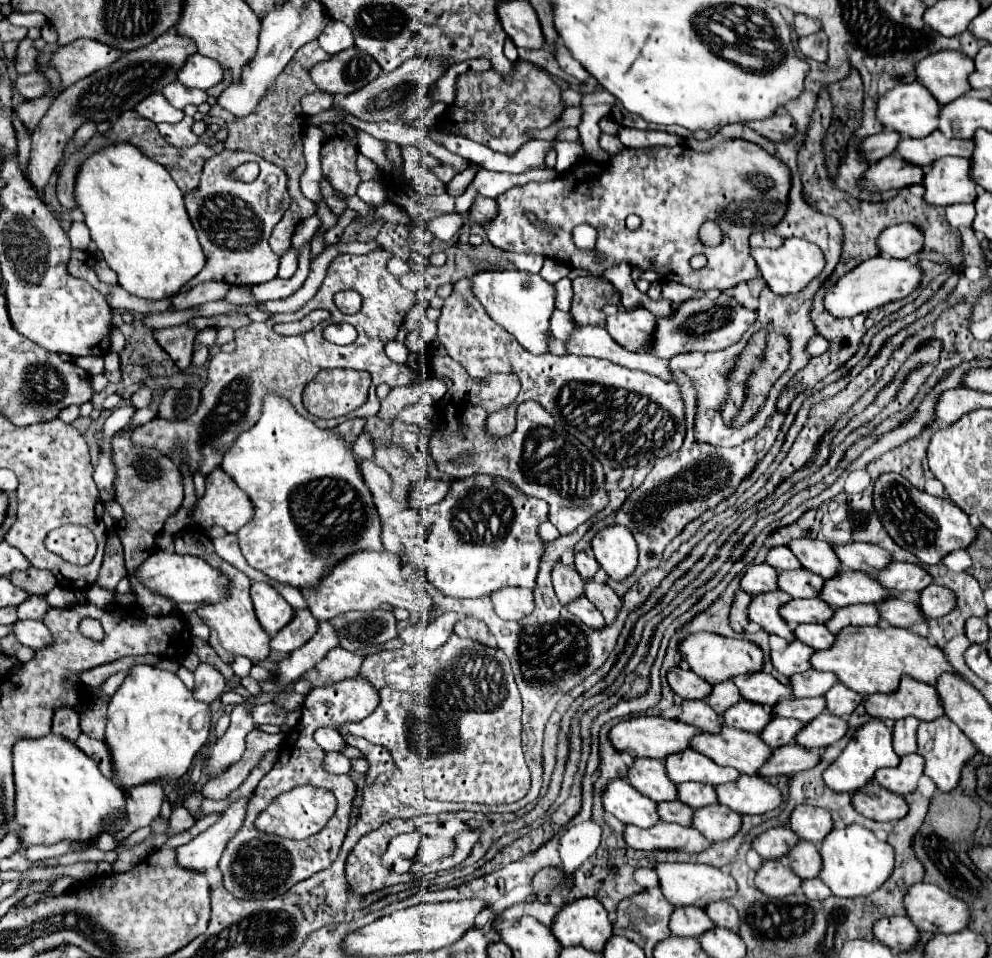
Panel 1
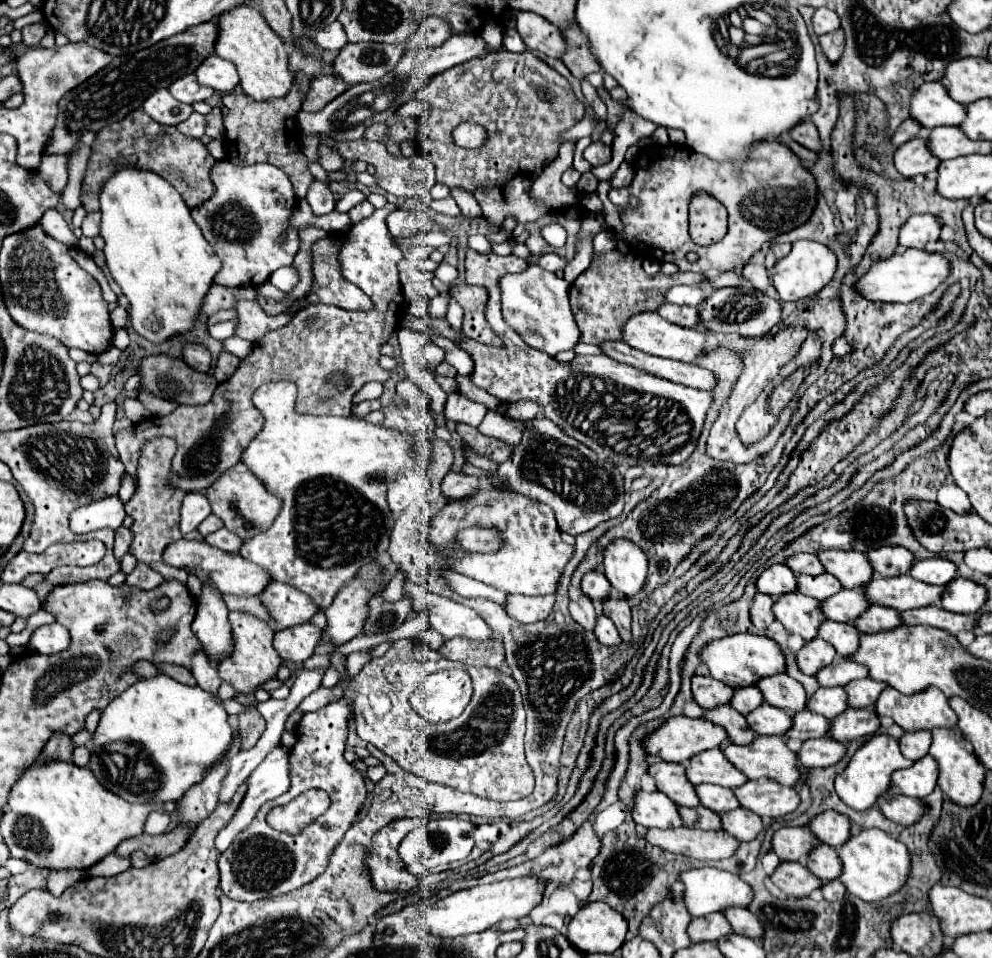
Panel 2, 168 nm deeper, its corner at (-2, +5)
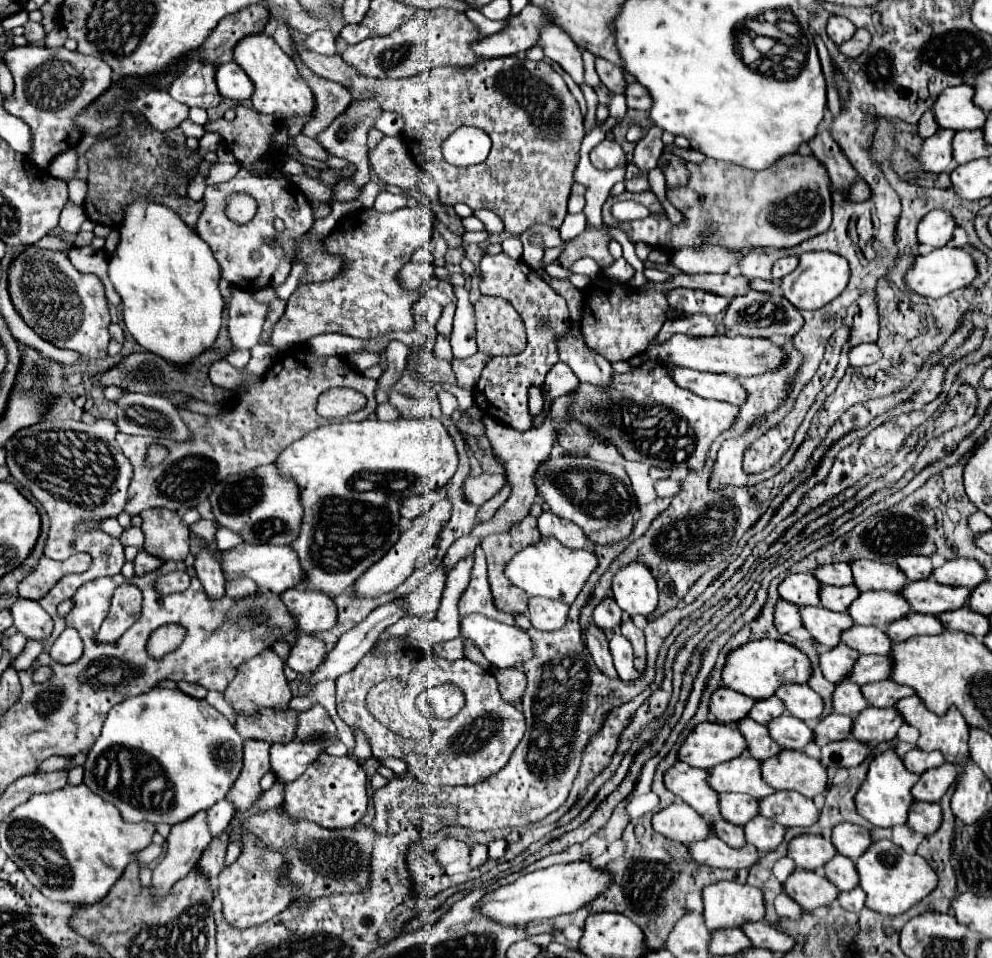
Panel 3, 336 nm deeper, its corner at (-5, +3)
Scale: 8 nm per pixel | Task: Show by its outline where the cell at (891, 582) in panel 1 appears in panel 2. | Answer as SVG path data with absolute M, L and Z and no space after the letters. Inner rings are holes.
M943 557L915 561L913 569L909 571L911 577L921 579L923 583L931 583L931 585L947 585L955 579L955 573L957 573L957 565Z

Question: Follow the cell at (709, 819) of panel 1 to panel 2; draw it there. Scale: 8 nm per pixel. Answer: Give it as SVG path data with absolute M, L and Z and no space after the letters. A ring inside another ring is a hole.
M737 807L733 813L723 813L721 819L725 821L725 831L739 841L753 841L763 831L763 819L745 807Z

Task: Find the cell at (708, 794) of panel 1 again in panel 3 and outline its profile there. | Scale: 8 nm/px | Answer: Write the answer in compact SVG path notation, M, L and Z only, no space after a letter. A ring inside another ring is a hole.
M718 793L720 813L734 825L744 825L758 815L758 801L744 793Z

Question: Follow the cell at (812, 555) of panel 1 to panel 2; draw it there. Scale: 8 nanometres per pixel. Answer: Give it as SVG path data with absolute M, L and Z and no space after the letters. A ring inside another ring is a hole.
M829 551L819 553L825 569L835 575L845 589L865 587L873 579L873 567L865 553L857 551Z

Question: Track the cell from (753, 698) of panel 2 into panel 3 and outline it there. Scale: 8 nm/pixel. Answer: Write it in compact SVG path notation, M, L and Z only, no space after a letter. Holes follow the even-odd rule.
M778 697L756 701L752 711L748 713L748 717L754 719L756 723L760 723L760 725L768 725L770 719L780 717L780 715L784 715L784 705L782 705L782 701Z

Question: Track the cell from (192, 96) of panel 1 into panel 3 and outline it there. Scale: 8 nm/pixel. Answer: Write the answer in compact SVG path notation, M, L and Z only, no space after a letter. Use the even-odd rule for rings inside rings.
M192 61L170 85L168 93L188 107L210 109L220 103L220 93L214 83L214 67L200 65L200 61Z

